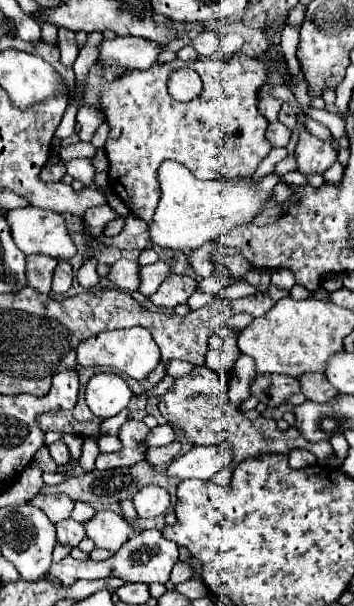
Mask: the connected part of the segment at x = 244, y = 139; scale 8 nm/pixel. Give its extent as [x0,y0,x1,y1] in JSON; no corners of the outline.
[84,53,272,223]

